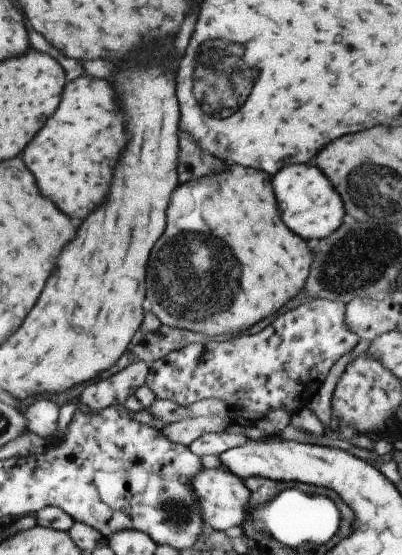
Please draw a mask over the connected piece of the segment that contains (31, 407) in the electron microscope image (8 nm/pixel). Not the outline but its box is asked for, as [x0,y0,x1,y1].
[23,397,57,440]

